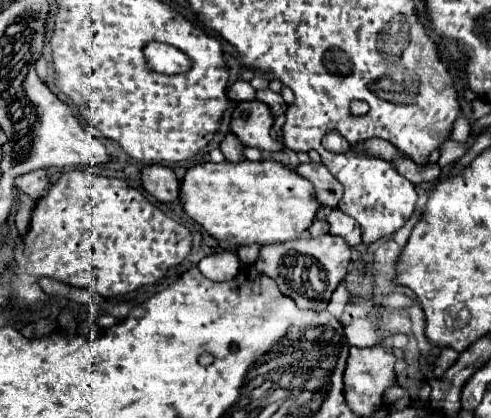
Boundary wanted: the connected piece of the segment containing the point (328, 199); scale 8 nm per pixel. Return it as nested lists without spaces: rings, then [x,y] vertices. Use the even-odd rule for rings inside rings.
[[[302,163],[296,167],[296,171],[306,177],[308,181],[312,181],[312,185],[316,187],[316,195],[318,195],[318,201],[322,205],[328,205],[328,207],[336,207],[344,189],[342,185],[336,181],[336,177],[324,169],[322,163]]]

